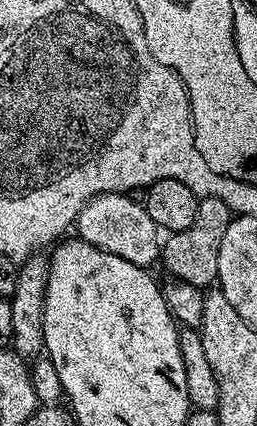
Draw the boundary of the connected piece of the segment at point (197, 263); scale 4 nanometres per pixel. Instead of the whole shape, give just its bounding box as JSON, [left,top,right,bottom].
[161,196,233,288]

